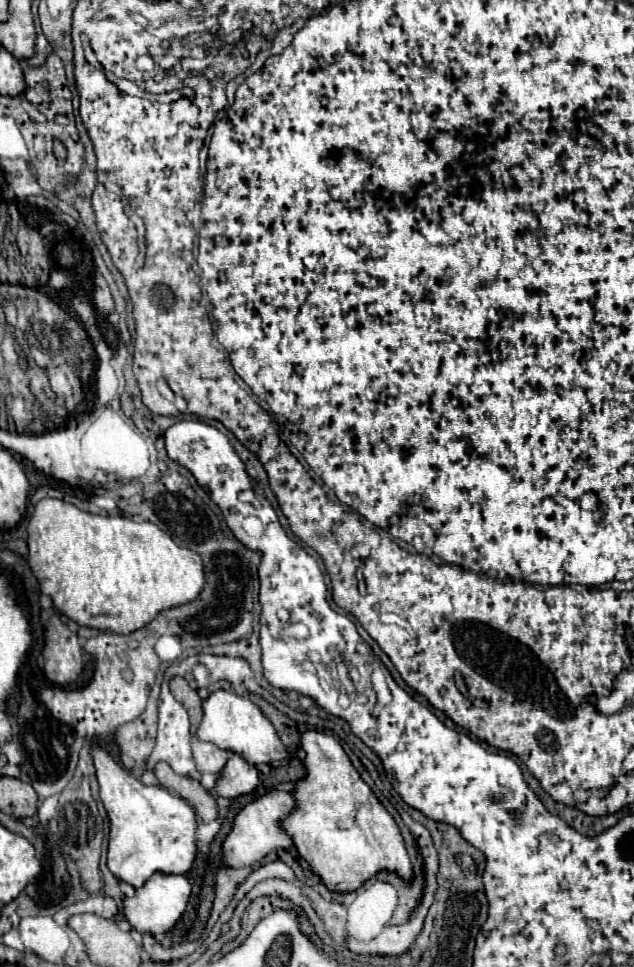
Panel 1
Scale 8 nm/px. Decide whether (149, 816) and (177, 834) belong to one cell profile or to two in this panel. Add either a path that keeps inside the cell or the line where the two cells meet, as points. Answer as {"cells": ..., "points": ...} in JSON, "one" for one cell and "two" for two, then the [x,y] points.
{"cells":"one","points":[[164,821]]}

